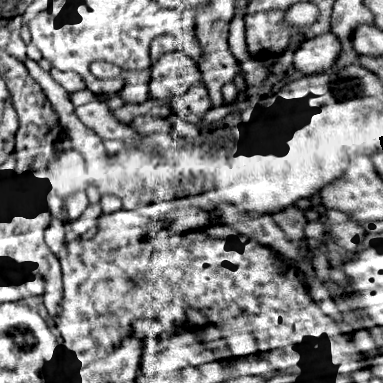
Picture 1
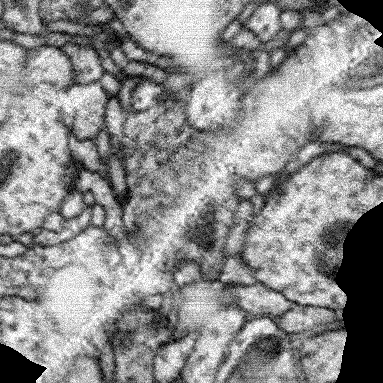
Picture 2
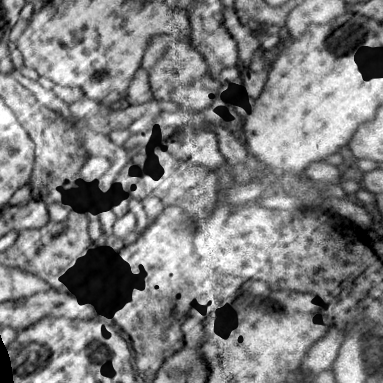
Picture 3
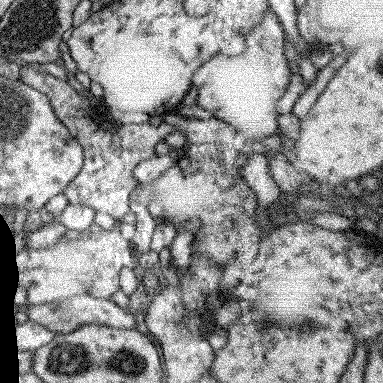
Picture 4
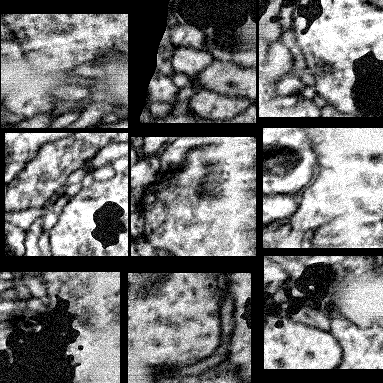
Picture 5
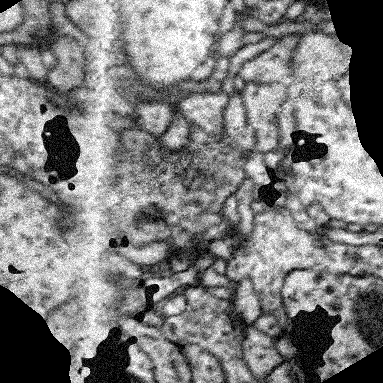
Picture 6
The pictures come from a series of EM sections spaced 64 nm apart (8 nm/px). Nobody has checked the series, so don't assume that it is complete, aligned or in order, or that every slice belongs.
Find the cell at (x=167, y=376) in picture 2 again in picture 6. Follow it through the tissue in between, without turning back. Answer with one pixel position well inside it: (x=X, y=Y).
(x=208, y=377)

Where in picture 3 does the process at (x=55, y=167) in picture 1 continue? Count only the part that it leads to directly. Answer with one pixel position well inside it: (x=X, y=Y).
(x=93, y=168)

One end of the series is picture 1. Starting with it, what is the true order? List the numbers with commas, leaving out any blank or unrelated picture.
1, 3, 4, 6, 5, 2

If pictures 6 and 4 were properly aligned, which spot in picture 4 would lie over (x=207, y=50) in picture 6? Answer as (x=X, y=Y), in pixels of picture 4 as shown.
(x=317, y=103)

